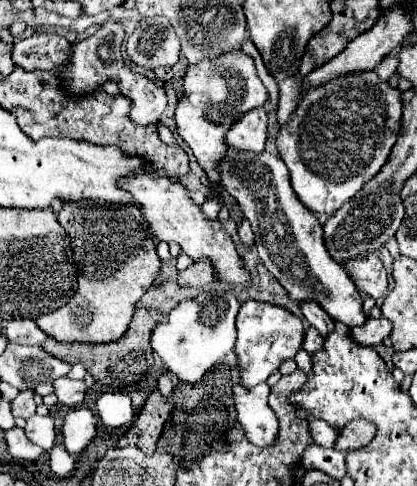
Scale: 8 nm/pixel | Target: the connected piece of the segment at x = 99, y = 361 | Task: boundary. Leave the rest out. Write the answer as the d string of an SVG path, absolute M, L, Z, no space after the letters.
M138 307L134 311L132 323L128 327L128 331L124 333L124 337L120 337L114 343L104 343L104 345L88 345L88 343L60 343L54 341L52 337L48 337L42 345L44 351L48 351L50 355L66 361L66 363L84 363L86 371L102 385L112 387L118 393L124 393L132 399L132 407L134 413L138 415L144 401L148 399L148 395L156 389L156 381L160 375L160 369L152 369L154 367L154 353L150 347L150 335L152 329L160 323L162 313L156 309L146 309L146 307Z

